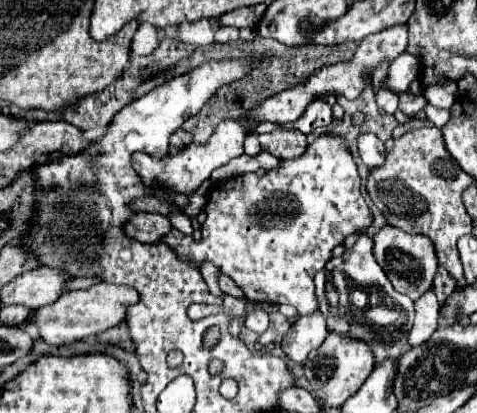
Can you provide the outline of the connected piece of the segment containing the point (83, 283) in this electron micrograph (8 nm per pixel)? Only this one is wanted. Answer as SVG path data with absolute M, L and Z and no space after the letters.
M96 277L91 278L73 278L68 281L68 283L64 283L64 291L72 291L78 289L88 289L92 285L101 282L100 279L96 279Z

